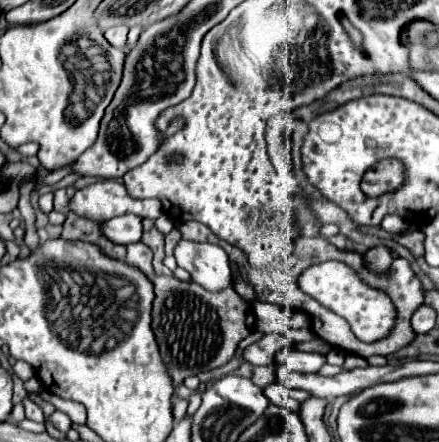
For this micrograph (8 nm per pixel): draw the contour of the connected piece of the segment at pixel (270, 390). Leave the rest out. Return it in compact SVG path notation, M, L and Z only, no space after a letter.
M280 382L268 384L268 386L264 388L264 394L266 394L268 400L270 400L272 404L276 404L276 406L284 406L284 408L288 408L290 412L298 412L298 410L300 410L300 402L296 402L296 400L290 396L288 388L286 388L284 384L280 384Z

